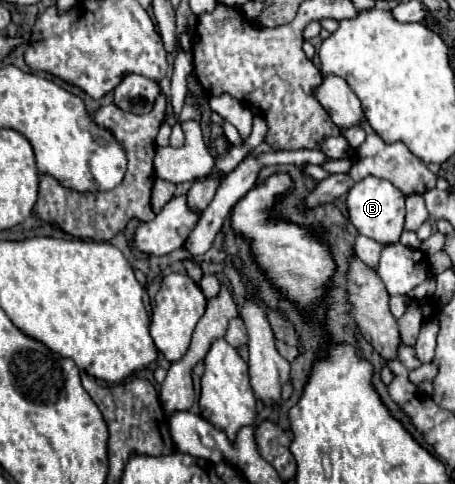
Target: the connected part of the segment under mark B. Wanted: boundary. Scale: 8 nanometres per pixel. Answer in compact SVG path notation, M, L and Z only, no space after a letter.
M366 176L364 180L356 182L346 196L346 208L348 208L348 220L354 224L354 228L380 244L394 244L398 242L402 230L404 230L404 194L390 184L388 180Z

